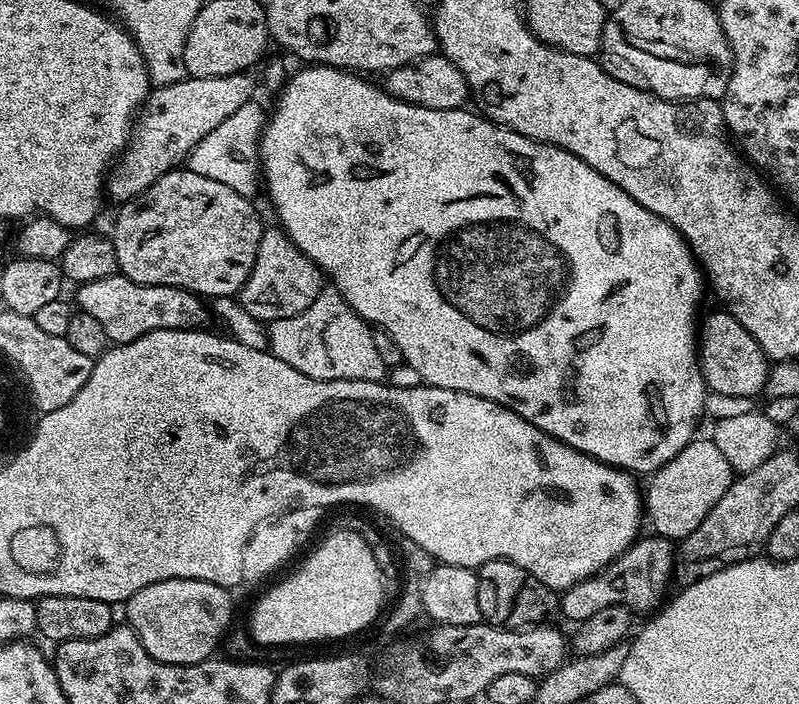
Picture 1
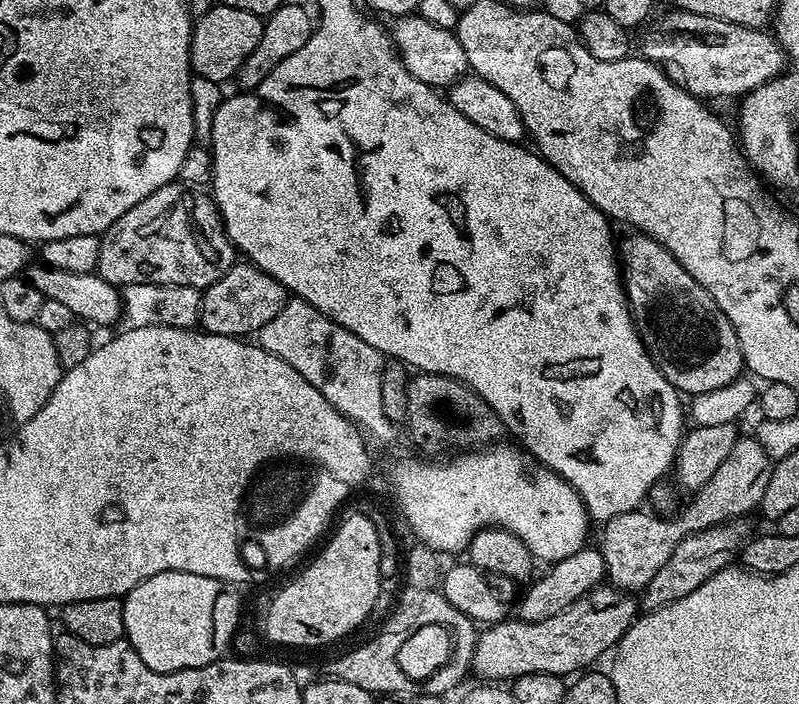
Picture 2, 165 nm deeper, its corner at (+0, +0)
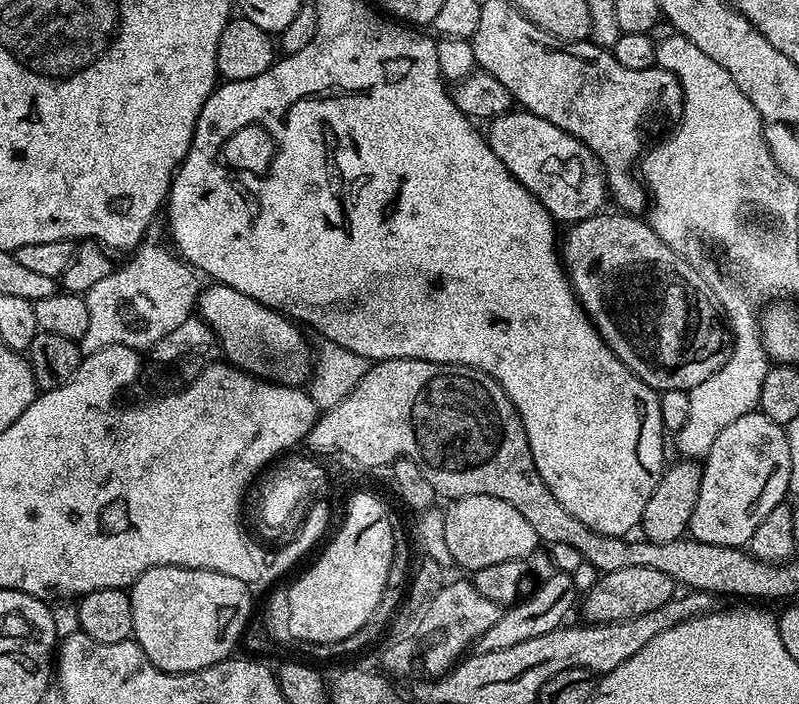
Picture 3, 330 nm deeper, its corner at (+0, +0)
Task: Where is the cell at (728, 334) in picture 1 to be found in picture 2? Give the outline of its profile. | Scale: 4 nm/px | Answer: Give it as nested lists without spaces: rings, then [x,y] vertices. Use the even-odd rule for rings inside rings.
[[[643,234],[628,235],[632,236],[626,237],[624,241],[621,239],[618,244],[622,253],[624,292],[628,296],[628,307],[632,309],[636,329],[640,331],[640,340],[658,370],[675,386],[677,392],[689,397],[730,386],[730,382],[741,379],[745,371],[742,346],[738,346],[738,334],[734,334],[730,318],[718,310],[718,302],[714,302],[712,295],[698,286],[694,278],[690,278],[682,262],[678,262],[678,258],[674,258],[666,246]]]

